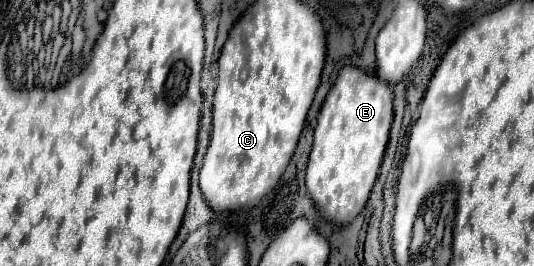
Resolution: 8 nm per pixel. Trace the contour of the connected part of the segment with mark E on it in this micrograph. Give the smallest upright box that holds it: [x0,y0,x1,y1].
[306,66,392,224]

